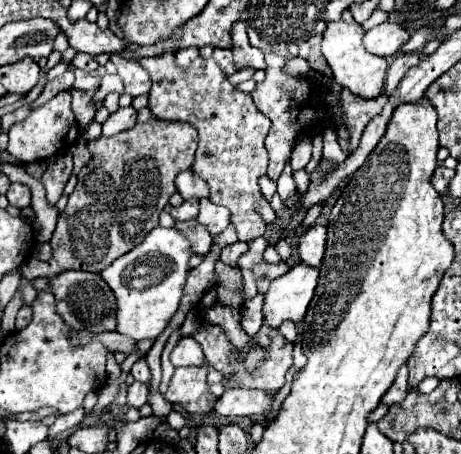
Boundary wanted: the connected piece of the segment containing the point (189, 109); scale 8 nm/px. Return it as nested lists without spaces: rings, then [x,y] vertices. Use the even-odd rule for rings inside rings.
[[[172,54],[146,58],[144,64],[152,80],[148,100],[150,112],[160,120],[190,122],[198,130],[194,172],[208,182],[210,200],[228,206],[238,240],[252,242],[254,238],[264,236],[266,222],[254,208],[256,202],[264,198],[258,180],[268,168],[264,138],[268,134],[270,120],[252,104],[252,100],[248,100],[248,94],[238,92],[226,80],[222,68],[212,58],[198,56],[186,70],[176,66]],[[160,86],[162,90],[156,90]]]

